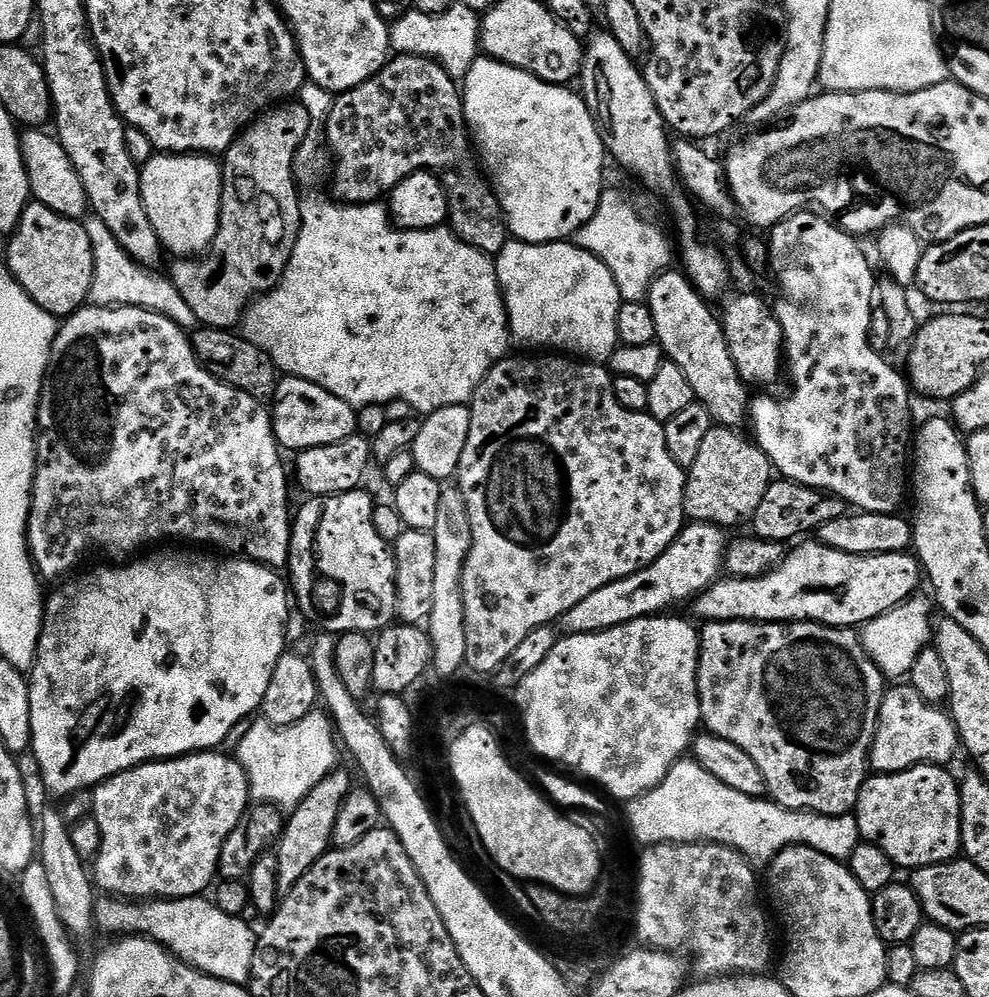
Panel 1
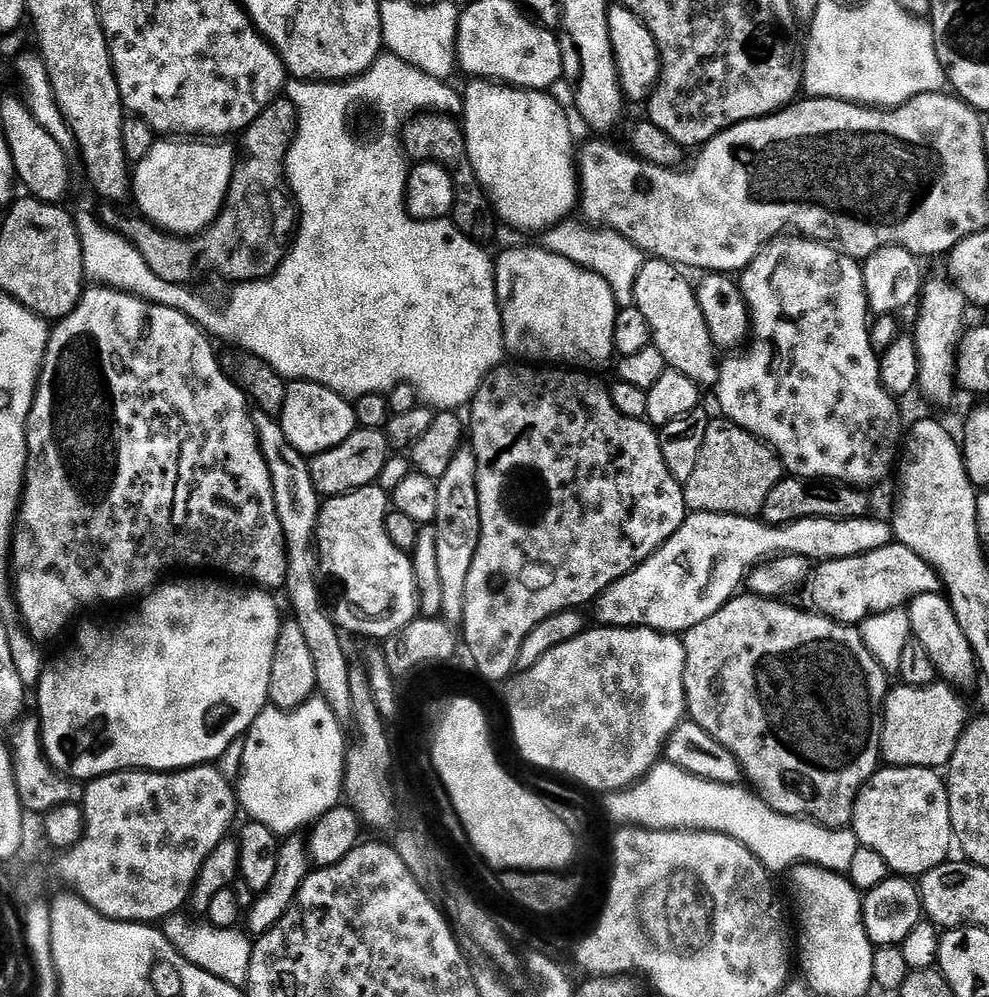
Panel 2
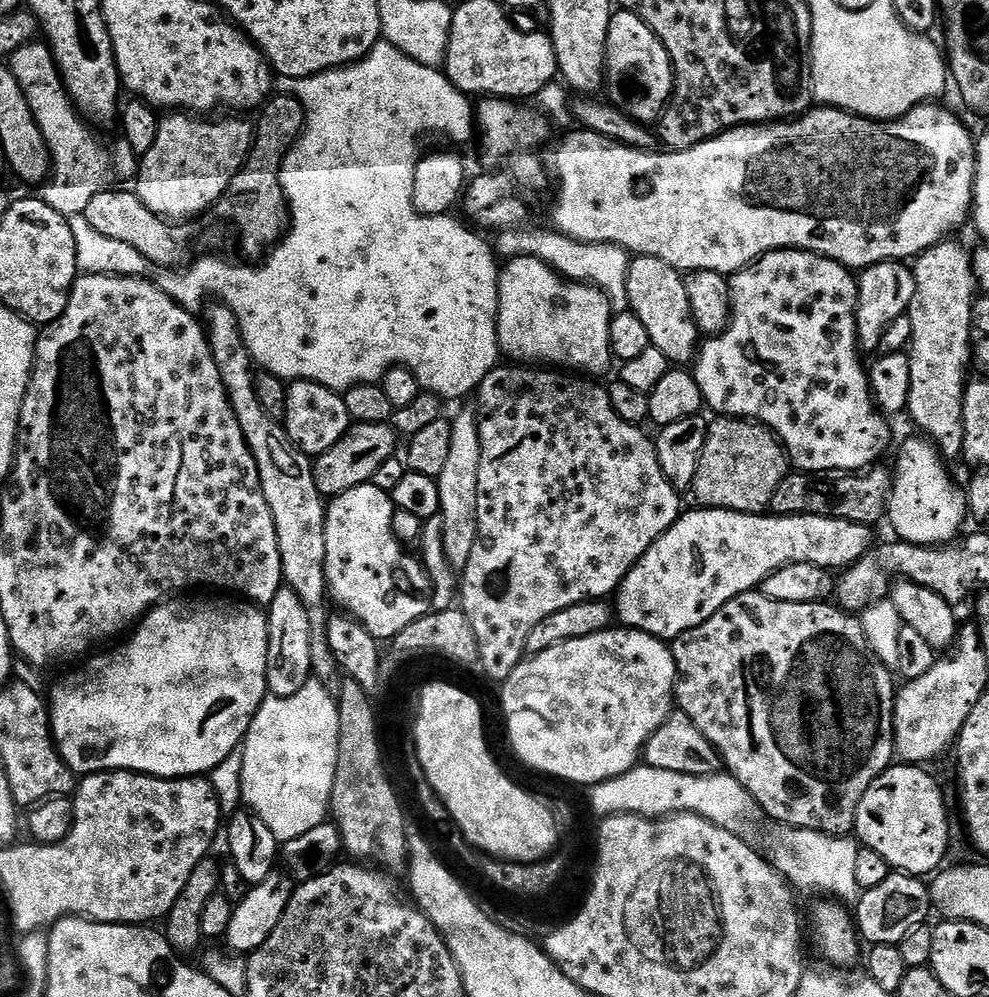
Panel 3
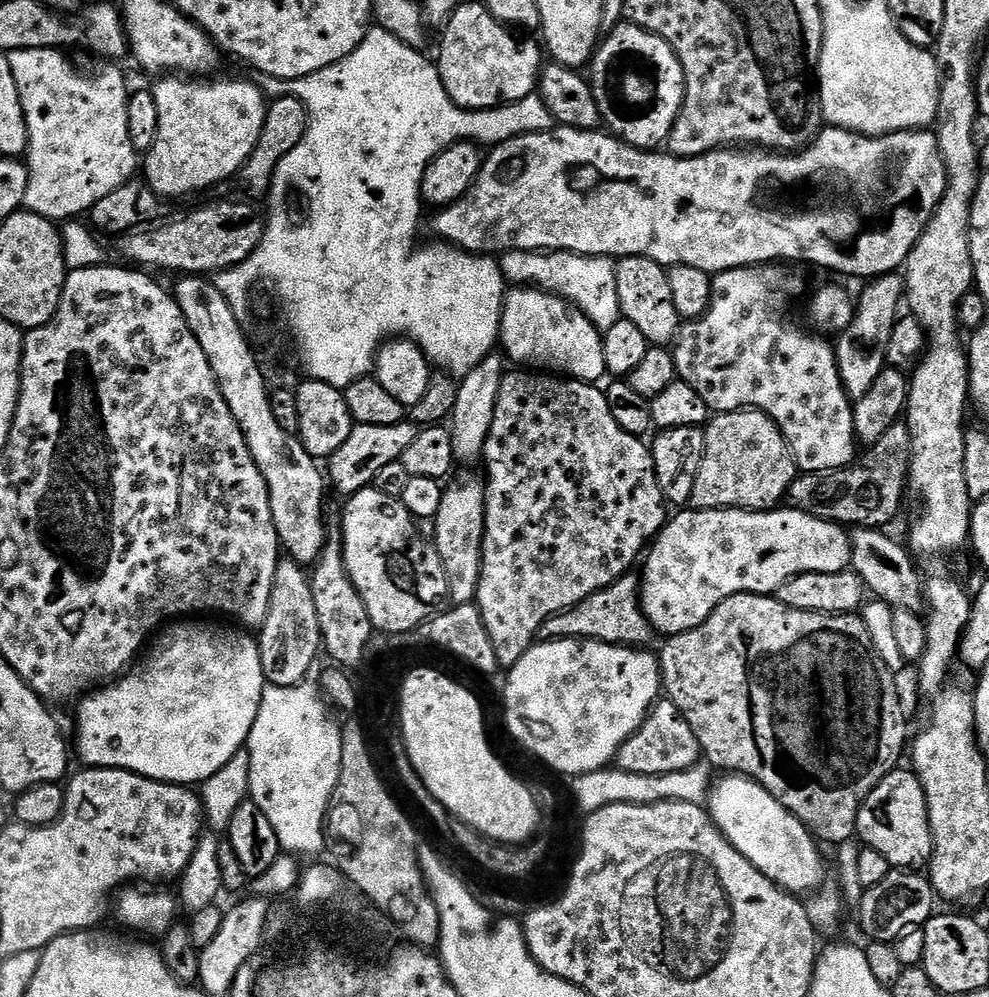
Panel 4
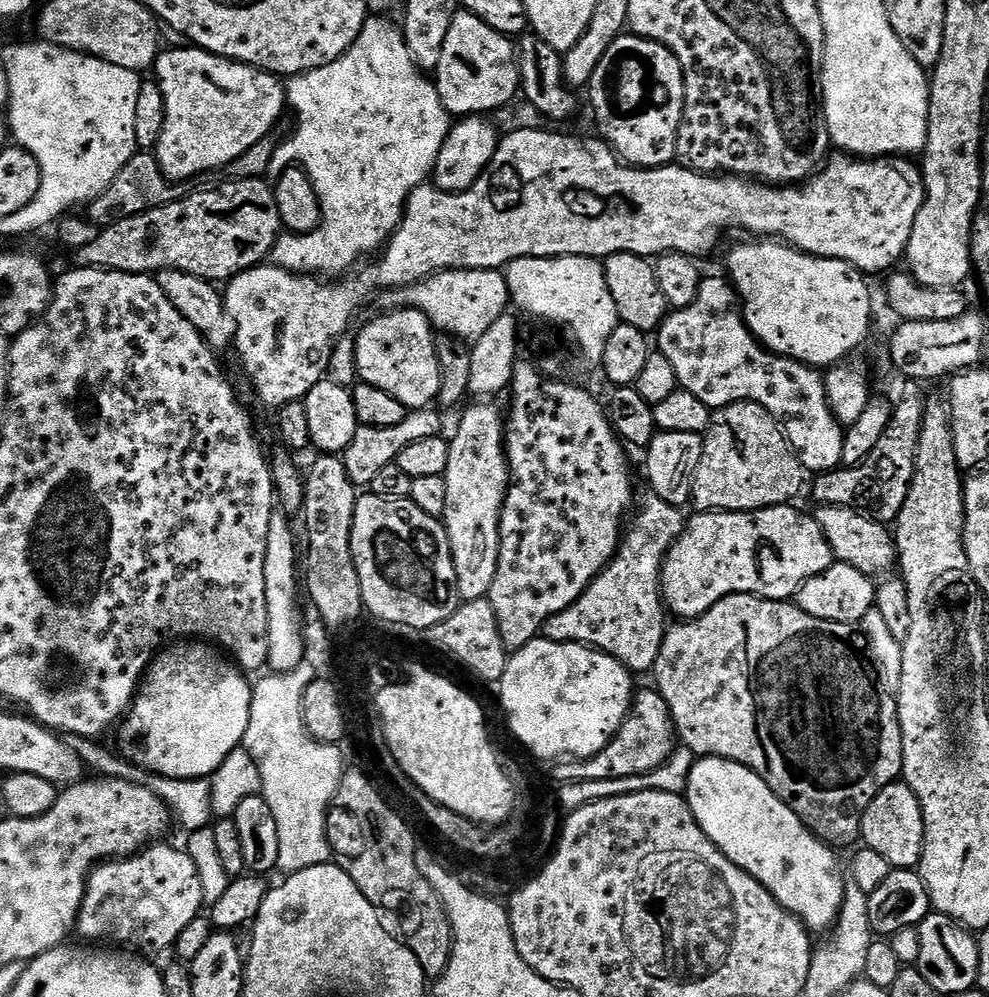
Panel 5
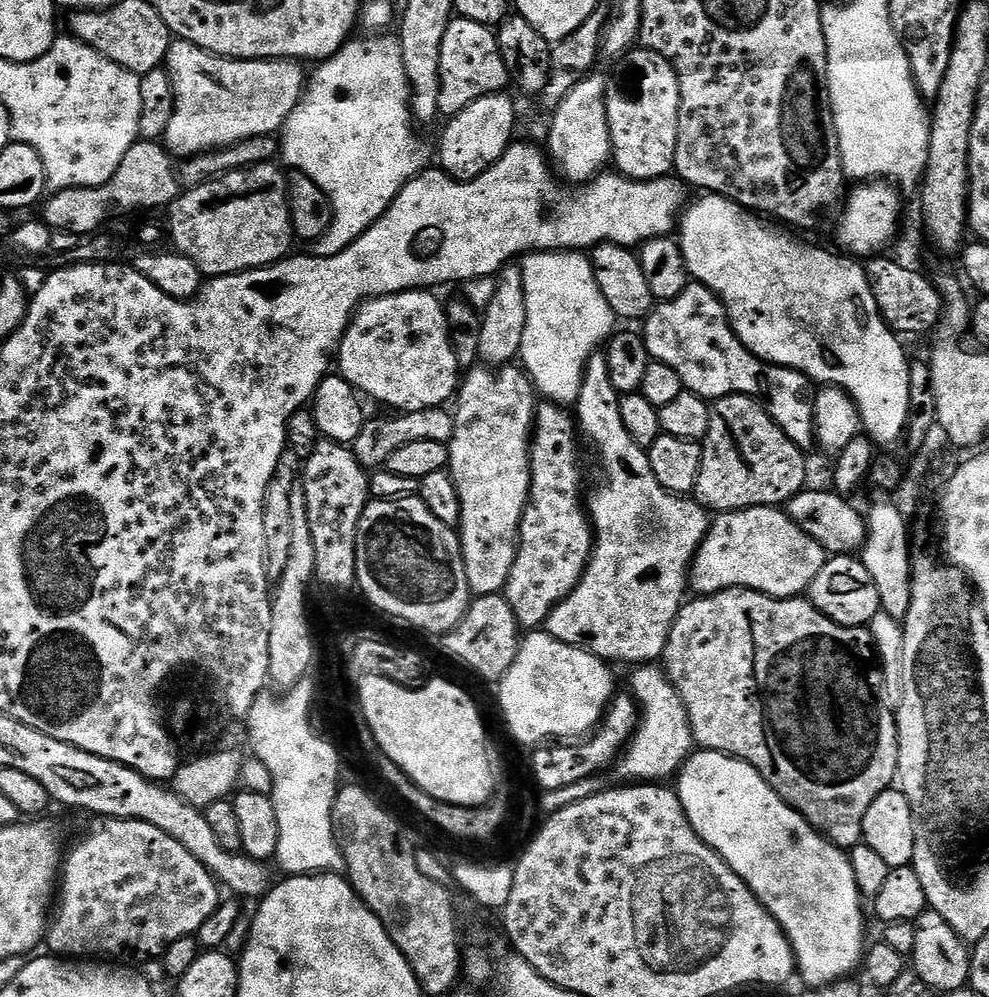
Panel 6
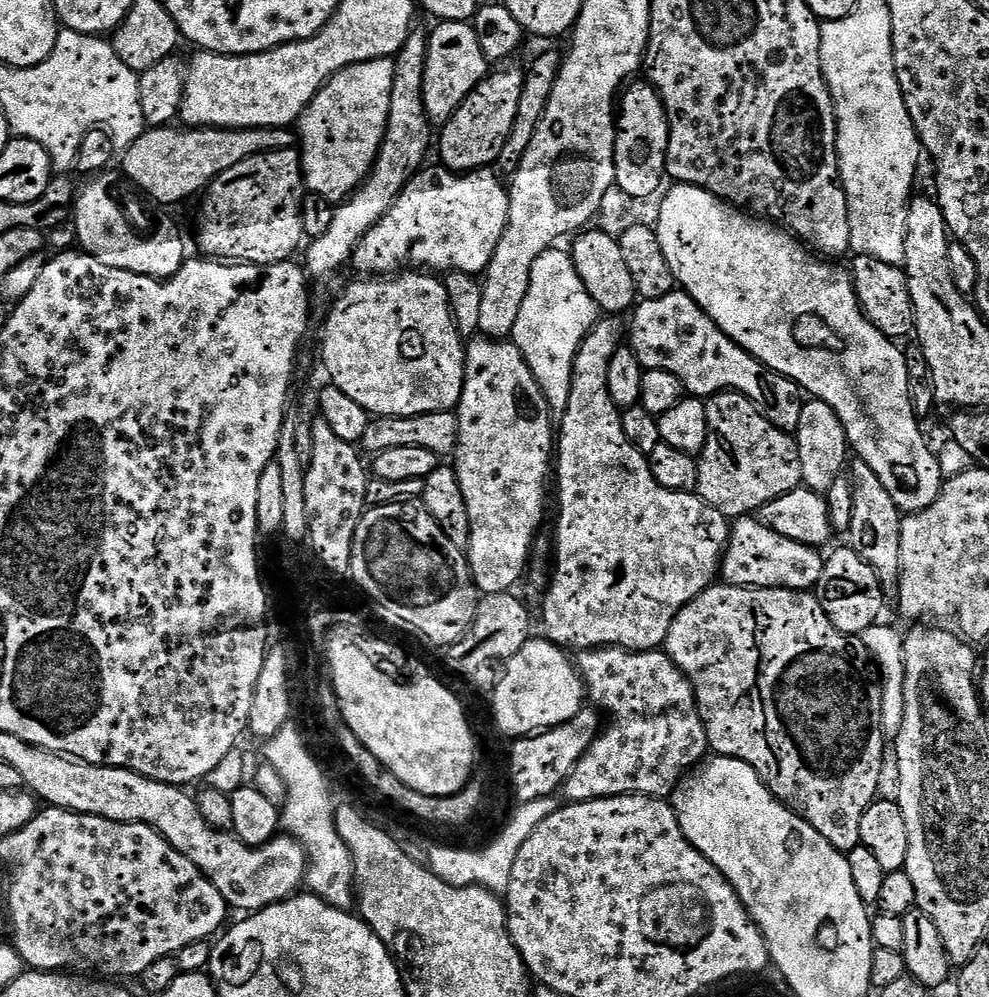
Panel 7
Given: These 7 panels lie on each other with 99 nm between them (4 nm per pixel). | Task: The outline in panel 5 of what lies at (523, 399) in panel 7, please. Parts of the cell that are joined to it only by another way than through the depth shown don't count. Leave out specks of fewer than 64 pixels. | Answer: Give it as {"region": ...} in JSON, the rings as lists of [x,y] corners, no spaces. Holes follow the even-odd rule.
{"region":[[[496,402],[472,403],[463,409],[464,417],[461,418],[456,433],[450,436],[450,462],[446,462],[446,471],[443,474],[446,482],[446,510],[442,523],[450,538],[454,568],[458,570],[458,590],[461,601],[485,599],[494,582],[494,570],[498,570],[500,553],[500,511],[510,483],[508,454],[504,451],[505,413]]]}

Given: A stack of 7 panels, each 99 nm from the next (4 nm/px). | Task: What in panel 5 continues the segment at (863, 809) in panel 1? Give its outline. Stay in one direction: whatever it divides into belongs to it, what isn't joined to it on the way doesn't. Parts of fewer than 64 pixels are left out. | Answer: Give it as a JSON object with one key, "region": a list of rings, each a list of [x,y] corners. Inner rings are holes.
{"region":[[[903,782],[891,784],[881,790],[874,798],[874,802],[870,802],[870,806],[864,812],[864,821],[860,823],[860,834],[863,843],[867,847],[878,850],[878,854],[882,854],[882,858],[886,858],[886,862],[890,862],[893,869],[915,869],[924,853],[924,819],[914,790],[910,790],[910,786]]]}

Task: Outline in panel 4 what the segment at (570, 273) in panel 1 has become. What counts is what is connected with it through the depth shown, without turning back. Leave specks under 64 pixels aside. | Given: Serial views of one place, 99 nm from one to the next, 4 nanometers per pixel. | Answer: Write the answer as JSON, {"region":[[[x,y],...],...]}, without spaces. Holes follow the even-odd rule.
{"region":[[[516,286],[505,295],[504,313],[500,315],[499,347],[503,355],[513,365],[523,366],[528,370],[543,370],[548,374],[559,374],[564,378],[583,380],[586,384],[596,384],[605,379],[604,359],[602,358],[602,342],[604,341],[601,329],[586,318],[586,314],[578,306],[569,304],[561,296],[553,292],[543,292],[535,286]]]}

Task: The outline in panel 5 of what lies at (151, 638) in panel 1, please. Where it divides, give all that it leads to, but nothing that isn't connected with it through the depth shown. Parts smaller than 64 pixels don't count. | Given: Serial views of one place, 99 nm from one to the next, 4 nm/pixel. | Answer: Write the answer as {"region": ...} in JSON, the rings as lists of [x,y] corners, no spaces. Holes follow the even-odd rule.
{"region":[[[173,642],[153,659],[146,679],[122,721],[122,729],[128,740],[136,740],[139,736],[144,739],[142,764],[151,773],[182,780],[208,778],[234,749],[243,745],[251,705],[252,684],[249,677],[226,658],[223,651],[208,642]]]}

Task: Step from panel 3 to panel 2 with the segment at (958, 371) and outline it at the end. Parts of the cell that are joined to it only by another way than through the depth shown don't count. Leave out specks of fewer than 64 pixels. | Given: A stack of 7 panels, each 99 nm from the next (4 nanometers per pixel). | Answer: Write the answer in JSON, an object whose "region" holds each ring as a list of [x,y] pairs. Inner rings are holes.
{"region":[[[929,279],[925,283],[918,301],[920,313],[916,316],[914,337],[917,346],[917,358],[920,363],[919,391],[936,400],[944,400],[954,389],[956,371],[956,349],[962,333],[965,331],[964,311],[970,308],[964,295],[945,279]]]}

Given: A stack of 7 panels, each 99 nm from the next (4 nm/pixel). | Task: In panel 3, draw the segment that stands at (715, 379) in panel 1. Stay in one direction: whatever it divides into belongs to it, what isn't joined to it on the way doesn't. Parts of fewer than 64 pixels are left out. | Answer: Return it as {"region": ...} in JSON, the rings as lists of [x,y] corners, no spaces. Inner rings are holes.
{"region":[[[636,256],[629,263],[626,278],[628,308],[646,326],[648,343],[662,350],[673,365],[684,366],[695,357],[698,351],[698,329],[692,321],[690,304],[686,298],[684,276],[680,269],[662,262],[662,258]]]}

